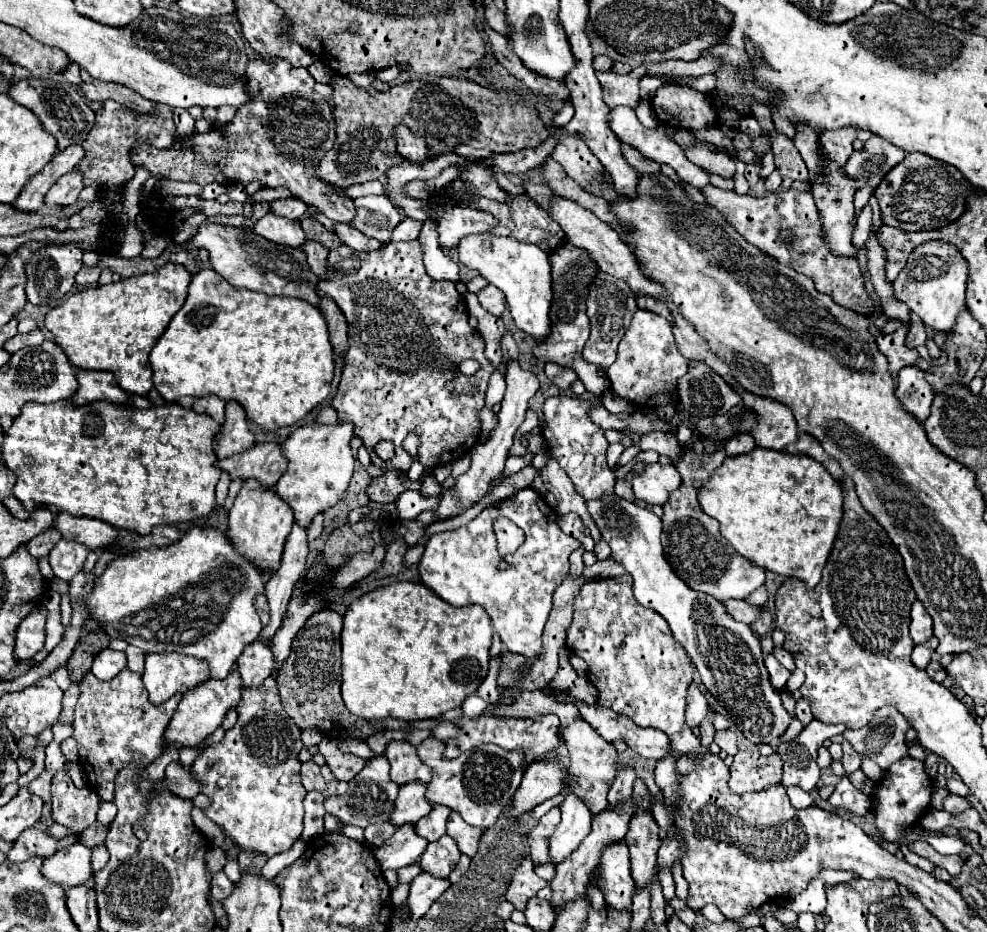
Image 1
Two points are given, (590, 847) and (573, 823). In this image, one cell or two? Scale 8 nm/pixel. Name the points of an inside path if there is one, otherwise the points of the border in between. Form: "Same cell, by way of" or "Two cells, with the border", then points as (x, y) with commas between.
Two cells, with the border (556, 865), (564, 862), (571, 855), (571, 852), (576, 850), (579, 844), (589, 835), (589, 832), (592, 830), (594, 816)

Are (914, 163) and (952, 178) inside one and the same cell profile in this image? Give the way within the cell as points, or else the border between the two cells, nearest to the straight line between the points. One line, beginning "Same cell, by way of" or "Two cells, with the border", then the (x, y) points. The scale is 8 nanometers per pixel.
Same cell, by way of (934, 163)

